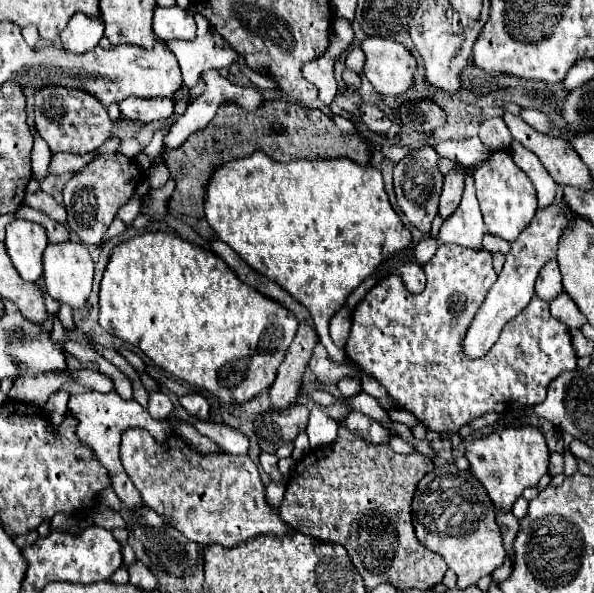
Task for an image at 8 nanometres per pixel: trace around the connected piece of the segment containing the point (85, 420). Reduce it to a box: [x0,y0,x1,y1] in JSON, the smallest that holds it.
[59,380,174,509]

